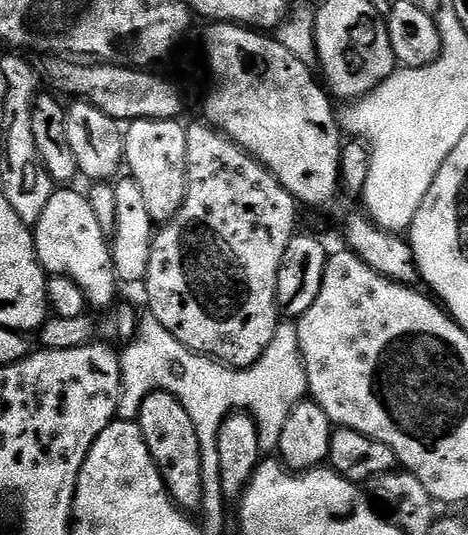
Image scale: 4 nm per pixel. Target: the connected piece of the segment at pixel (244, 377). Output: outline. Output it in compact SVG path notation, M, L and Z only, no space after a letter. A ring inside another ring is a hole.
M151 313L139 316L136 336L127 340L125 347L128 348L120 355L122 390L120 403L116 406L117 416L124 421L139 420L142 401L146 401L146 397L150 397L150 393L155 391L165 391L178 397L178 401L182 401L182 409L186 409L186 413L190 413L190 421L194 421L194 433L198 433L198 445L202 453L200 471L205 477L218 476L218 429L225 417L231 415L233 411L246 411L252 415L258 425L261 452L272 453L279 448L282 441L282 428L290 418L294 405L301 403L308 395L308 374L304 368L304 355L300 352L296 323L292 321L284 321L277 326L274 341L270 341L266 353L262 353L262 357L253 367L225 367L216 359L186 349L186 345L182 345L182 341L178 341L178 337L170 333L170 329L162 329L162 325Z

